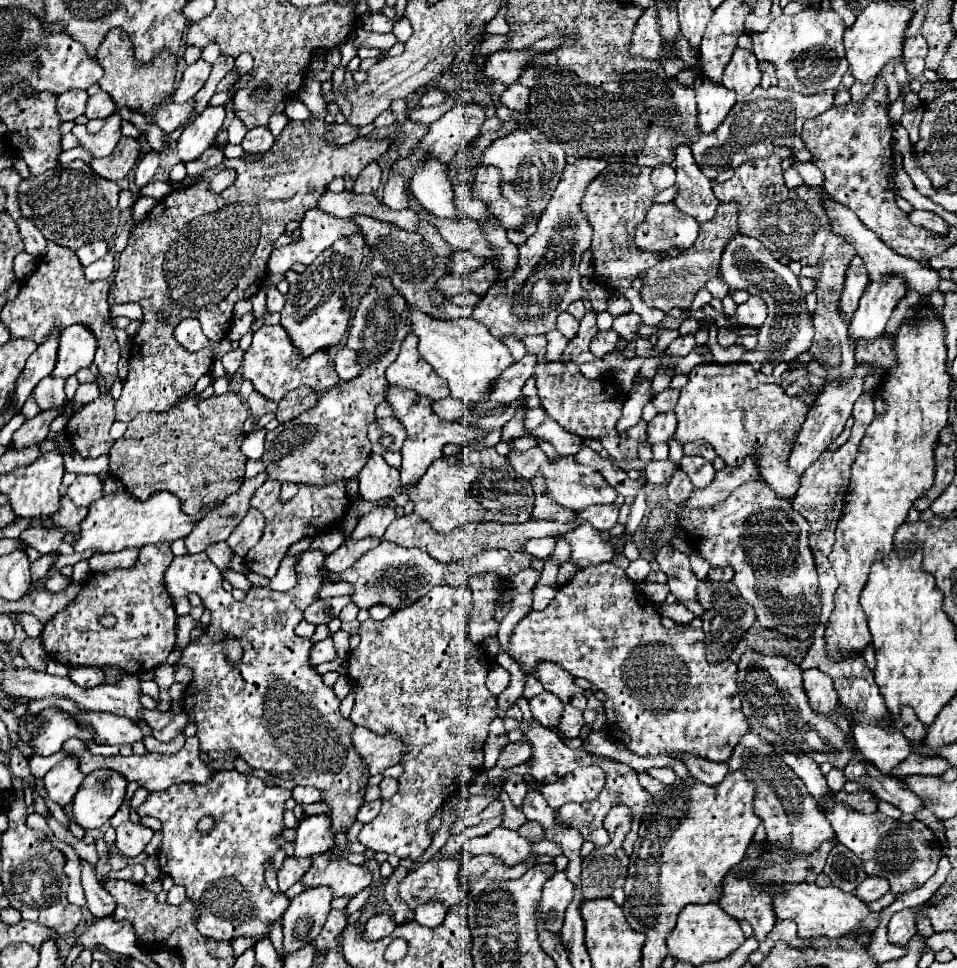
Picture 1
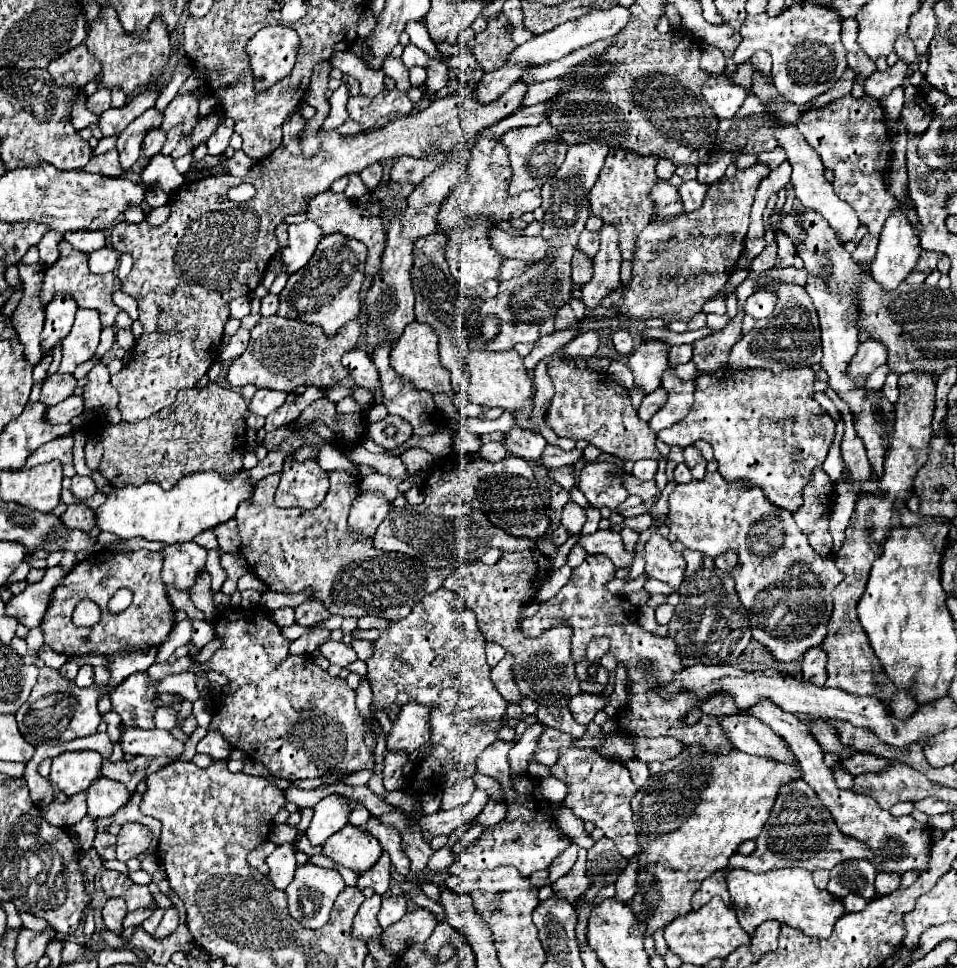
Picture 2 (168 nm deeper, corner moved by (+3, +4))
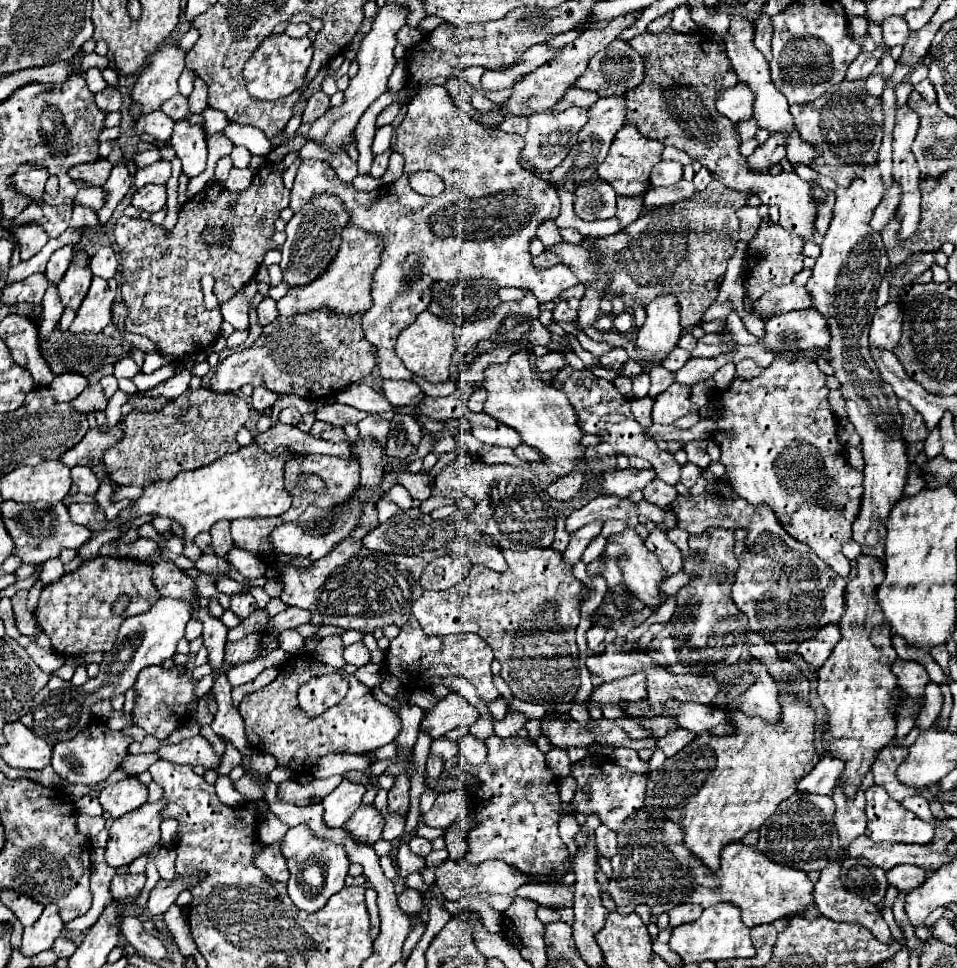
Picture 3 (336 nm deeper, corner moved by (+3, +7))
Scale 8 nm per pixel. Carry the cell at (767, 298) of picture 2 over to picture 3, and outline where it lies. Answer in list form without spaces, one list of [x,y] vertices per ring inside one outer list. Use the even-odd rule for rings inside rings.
[[[786,285],[786,287],[774,287],[774,291],[770,291],[770,295],[766,295],[766,299],[762,299],[762,303],[758,303],[758,307],[754,307],[756,311],[802,311],[802,309],[810,309],[812,307],[812,297],[808,293],[808,289],[804,285]]]

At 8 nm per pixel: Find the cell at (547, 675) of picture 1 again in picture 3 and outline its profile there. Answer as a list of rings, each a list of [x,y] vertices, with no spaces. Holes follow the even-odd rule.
[[[554,549],[504,551],[508,571],[496,573],[484,565],[474,565],[470,573],[452,589],[424,591],[412,605],[412,615],[428,635],[478,633],[492,647],[494,657],[502,663],[500,677],[510,685],[512,693],[530,703],[544,705],[554,711],[558,703],[572,703],[580,685],[580,659],[576,645],[576,627],[580,621],[580,591],[582,581],[572,575],[562,553]]]

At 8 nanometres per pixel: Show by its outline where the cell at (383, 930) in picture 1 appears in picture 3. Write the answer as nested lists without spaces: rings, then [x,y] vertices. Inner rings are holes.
[[[406,889],[402,895],[398,895],[398,903],[404,913],[418,913],[424,909],[424,897],[418,889]]]

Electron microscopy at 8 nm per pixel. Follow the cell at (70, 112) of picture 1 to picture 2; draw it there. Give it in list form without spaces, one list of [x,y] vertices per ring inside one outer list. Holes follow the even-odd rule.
[[[82,90],[72,98],[72,110],[70,110],[70,122],[76,130],[86,128],[92,122],[98,122],[98,116],[94,116],[88,108],[86,108],[86,94],[82,94]]]

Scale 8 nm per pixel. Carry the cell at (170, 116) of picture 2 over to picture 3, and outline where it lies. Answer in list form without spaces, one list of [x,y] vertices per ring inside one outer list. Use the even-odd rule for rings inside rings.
[[[176,123],[170,145],[176,151],[176,157],[182,161],[182,171],[190,179],[206,169],[206,139],[200,127],[190,127],[190,123]]]

